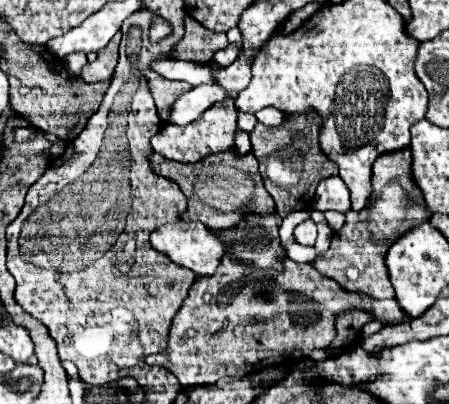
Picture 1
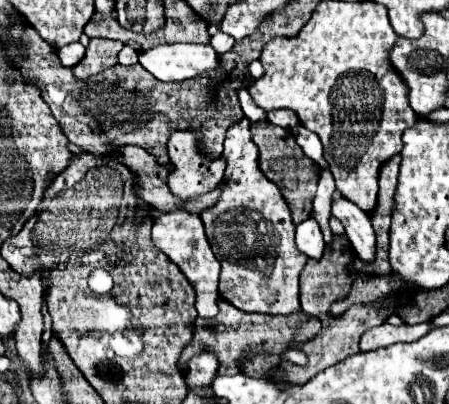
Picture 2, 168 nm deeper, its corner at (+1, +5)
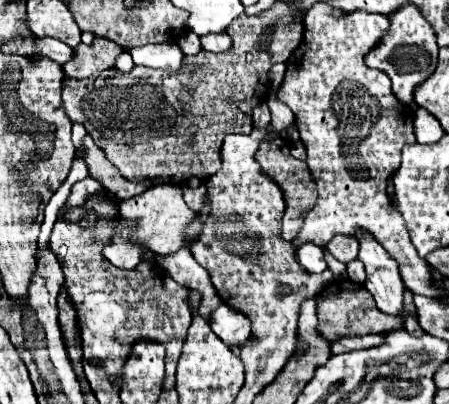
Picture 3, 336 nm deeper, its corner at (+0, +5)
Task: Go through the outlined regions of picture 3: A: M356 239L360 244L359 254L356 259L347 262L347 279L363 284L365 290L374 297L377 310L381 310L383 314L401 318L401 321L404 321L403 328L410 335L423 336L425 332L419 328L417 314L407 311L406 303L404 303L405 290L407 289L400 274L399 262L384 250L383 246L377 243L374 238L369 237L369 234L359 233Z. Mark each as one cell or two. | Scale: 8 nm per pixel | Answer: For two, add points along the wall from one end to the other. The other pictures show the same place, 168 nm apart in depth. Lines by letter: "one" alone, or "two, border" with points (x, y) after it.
A: two, border (357, 258), (363, 264), (366, 275), (363, 283)

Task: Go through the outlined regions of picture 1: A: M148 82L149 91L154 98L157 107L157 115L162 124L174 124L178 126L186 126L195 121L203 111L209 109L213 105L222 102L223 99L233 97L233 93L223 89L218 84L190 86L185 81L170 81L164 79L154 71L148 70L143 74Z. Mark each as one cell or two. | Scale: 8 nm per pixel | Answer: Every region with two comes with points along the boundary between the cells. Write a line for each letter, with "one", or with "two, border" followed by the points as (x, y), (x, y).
A: two, border (193, 86), (171, 105), (169, 123)

